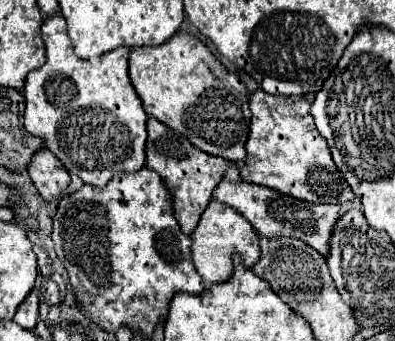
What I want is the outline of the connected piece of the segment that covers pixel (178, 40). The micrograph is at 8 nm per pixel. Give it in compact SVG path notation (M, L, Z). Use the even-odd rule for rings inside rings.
M176 32L162 46L132 48L130 80L148 116L186 136L196 148L226 160L244 160L250 108L248 94L228 86L216 70L226 70L216 56L192 34Z

